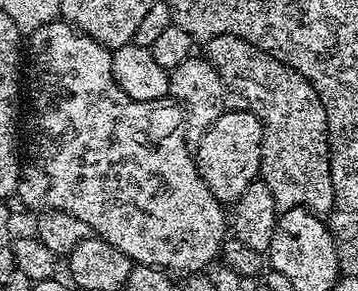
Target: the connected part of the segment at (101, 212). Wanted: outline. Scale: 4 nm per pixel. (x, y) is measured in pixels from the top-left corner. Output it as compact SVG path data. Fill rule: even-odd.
M55 21L44 25L40 29L29 32L28 39L30 44L25 44L24 47L24 91L30 94L30 112L25 112L24 115L24 150L20 155L20 170L18 172L18 190L16 192L16 199L19 199L26 207L31 207L34 213L41 213L43 211L63 211L72 217L76 217L80 221L84 221L84 225L90 227L91 232L97 238L103 239L108 245L112 245L116 249L120 249L120 253L124 253L129 257L131 264L141 265L143 267L156 267L165 269L167 272L175 273L174 271L186 271L182 273L202 273L207 270L219 258L222 250L222 240L227 238L228 235L228 215L225 211L223 204L218 202L216 197L212 197L212 189L208 189L208 185L204 185L204 177L200 177L198 172L198 164L194 162L194 157L191 148L186 141L186 129L184 126L184 112L173 98L167 97L165 99L157 99L156 101L132 101L132 97L128 97L128 93L124 93L124 89L120 89L120 85L116 85L116 81L112 77L112 61L110 60L111 52L104 45L100 45L92 37L88 37L82 31L77 31L71 23L65 21Z

